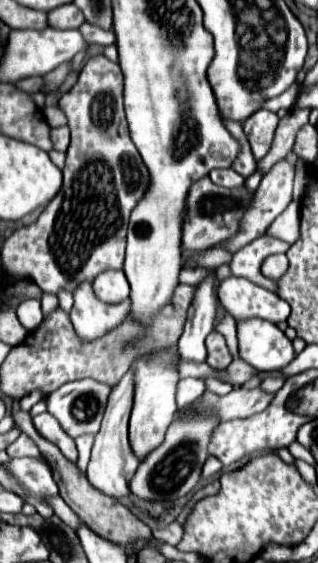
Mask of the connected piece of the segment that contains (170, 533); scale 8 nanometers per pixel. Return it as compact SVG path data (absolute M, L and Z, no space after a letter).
M173 521L173 523L169 523L167 527L163 527L163 529L161 529L159 539L161 539L163 543L177 545L177 543L181 541L181 535L183 535L183 527L181 527L177 521Z

